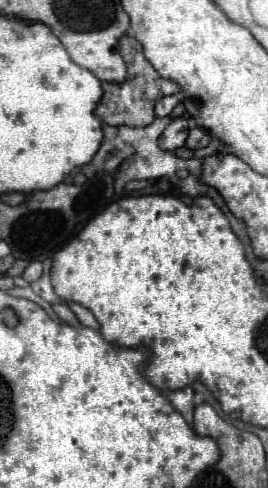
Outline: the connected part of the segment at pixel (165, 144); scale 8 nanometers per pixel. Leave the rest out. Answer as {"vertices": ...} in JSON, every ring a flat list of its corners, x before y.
{"vertices":[[175,118,171,120,171,124,163,130,161,138,159,138,159,146,163,150,177,150,185,144,187,140,187,132,189,132,189,122,187,118]]}

